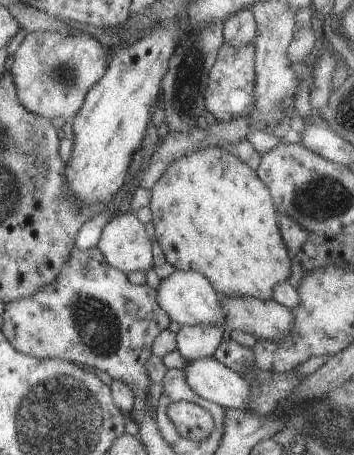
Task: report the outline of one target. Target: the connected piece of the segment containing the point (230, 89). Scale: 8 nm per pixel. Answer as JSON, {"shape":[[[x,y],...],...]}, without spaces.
{"shape":[[[253,41],[237,48],[225,42],[219,46],[215,63],[209,70],[207,87],[203,88],[205,109],[215,121],[231,122],[251,112],[254,90],[253,56]]]}

